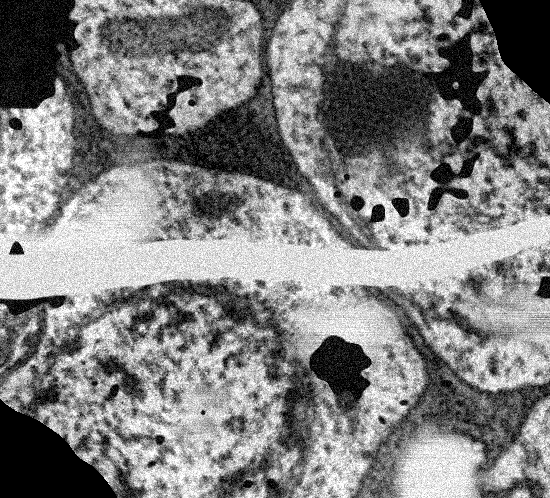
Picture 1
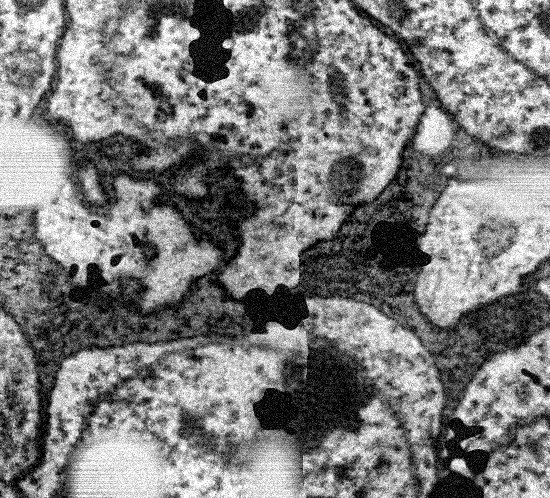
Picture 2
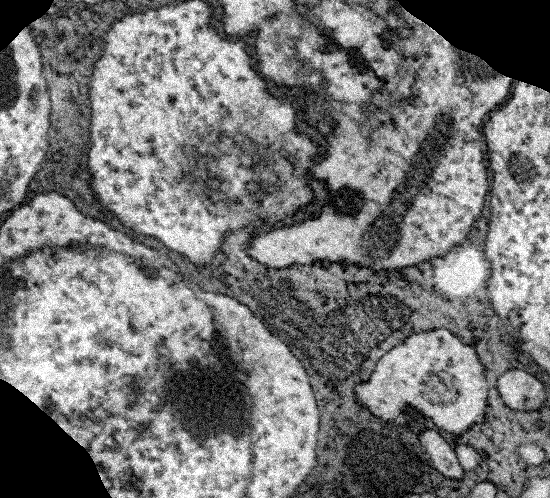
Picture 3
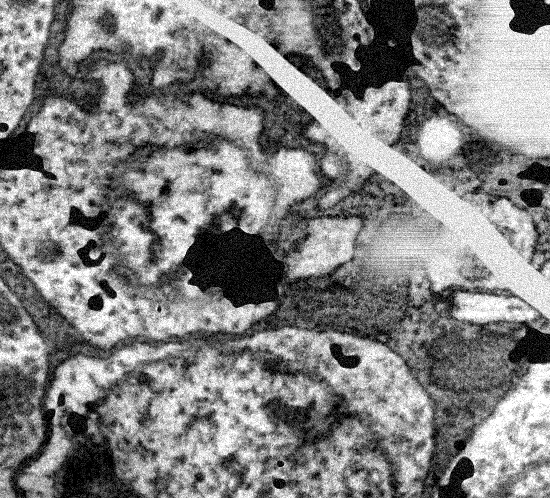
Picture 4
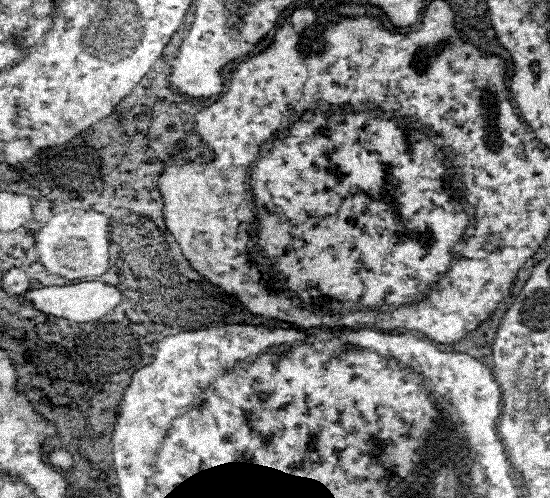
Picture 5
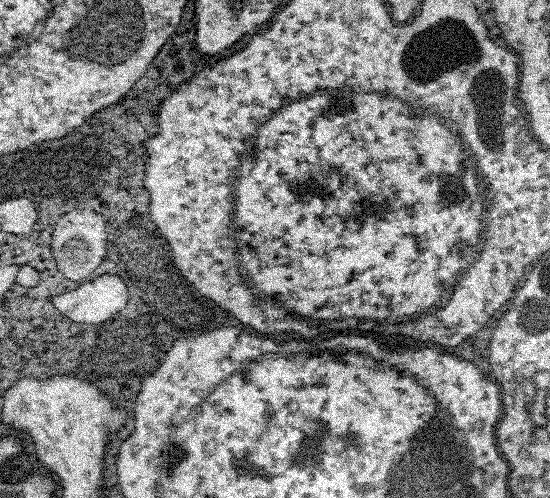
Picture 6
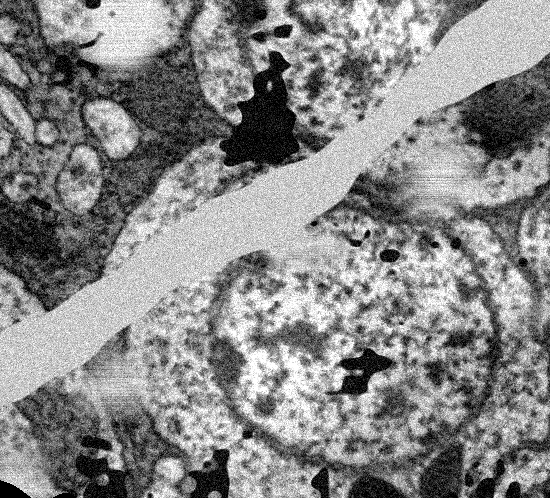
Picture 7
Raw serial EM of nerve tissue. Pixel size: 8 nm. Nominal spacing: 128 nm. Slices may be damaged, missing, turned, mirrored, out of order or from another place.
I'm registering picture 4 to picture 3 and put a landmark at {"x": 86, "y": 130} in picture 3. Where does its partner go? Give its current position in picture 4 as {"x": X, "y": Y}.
{"x": 47, "y": 287}

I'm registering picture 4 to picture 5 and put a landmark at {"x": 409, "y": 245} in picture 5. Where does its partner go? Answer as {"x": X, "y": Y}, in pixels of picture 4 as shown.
{"x": 133, "y": 254}

